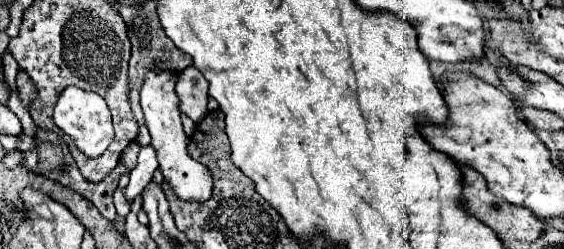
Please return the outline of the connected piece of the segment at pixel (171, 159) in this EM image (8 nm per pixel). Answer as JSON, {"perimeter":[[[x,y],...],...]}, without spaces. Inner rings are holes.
{"perimeter":[[[148,71],[146,81],[142,85],[142,91],[140,91],[140,103],[142,103],[142,109],[144,109],[144,117],[146,117],[146,127],[152,135],[152,147],[158,153],[160,171],[162,171],[166,183],[172,187],[172,191],[176,193],[178,199],[204,203],[212,197],[212,173],[206,165],[200,165],[198,161],[194,161],[188,155],[188,149],[186,149],[188,147],[188,137],[182,131],[180,109],[178,109],[178,97],[174,93],[174,83],[176,83],[176,75],[170,73],[170,71],[164,71],[164,73]]]}

